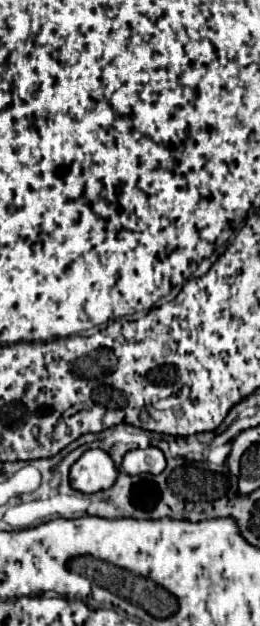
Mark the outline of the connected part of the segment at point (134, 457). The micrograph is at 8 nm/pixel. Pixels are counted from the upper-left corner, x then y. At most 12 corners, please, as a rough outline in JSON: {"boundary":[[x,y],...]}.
{"boundary":[[155,446],[129,450],[123,470],[159,474],[165,456]]}

